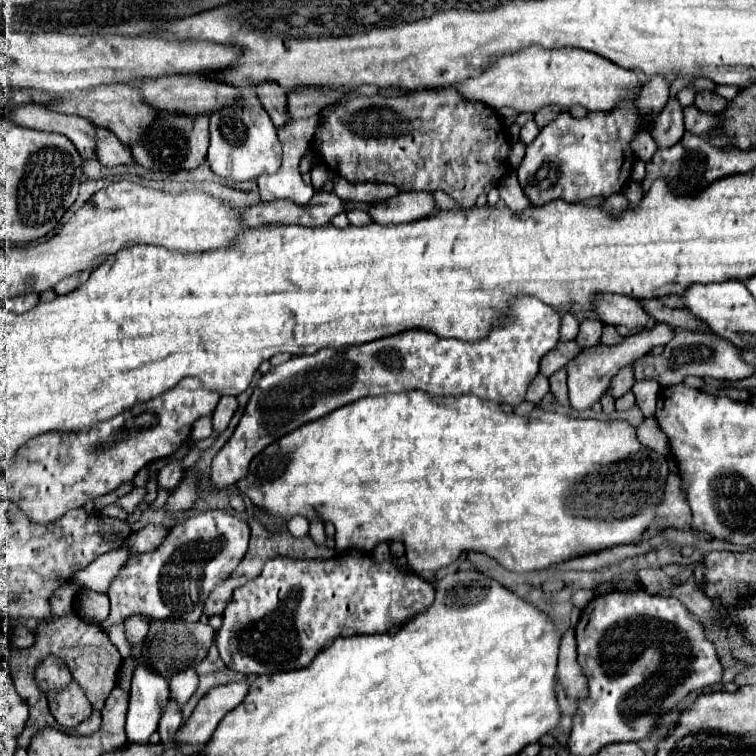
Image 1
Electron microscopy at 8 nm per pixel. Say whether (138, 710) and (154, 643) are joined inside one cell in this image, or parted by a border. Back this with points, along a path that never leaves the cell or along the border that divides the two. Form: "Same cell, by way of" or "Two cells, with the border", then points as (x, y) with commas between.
Two cells, with the border (129, 691), (133, 673), (138, 666), (145, 666), (169, 681)

